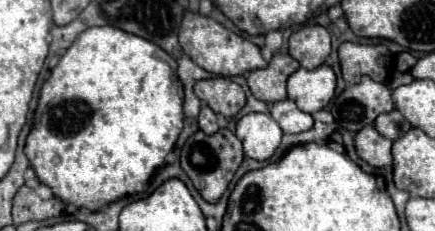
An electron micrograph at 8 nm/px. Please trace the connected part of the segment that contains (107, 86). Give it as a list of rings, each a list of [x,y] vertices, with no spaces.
[[[89,27],[81,35],[77,35],[73,45],[61,57],[57,67],[51,71],[49,79],[43,83],[41,95],[39,95],[39,105],[35,109],[35,123],[33,123],[33,129],[31,129],[31,133],[27,137],[27,143],[25,143],[25,155],[27,155],[33,171],[37,173],[37,179],[41,183],[45,183],[47,187],[51,187],[55,197],[59,197],[61,201],[71,203],[71,205],[75,205],[79,209],[85,207],[89,211],[99,211],[101,207],[121,199],[123,195],[145,193],[149,179],[165,163],[165,157],[173,149],[181,129],[183,129],[183,85],[177,79],[175,59],[171,55],[167,55],[159,45],[155,45],[155,43],[151,43],[147,39],[141,39],[137,35],[125,33],[125,31],[117,29],[117,27]]]

